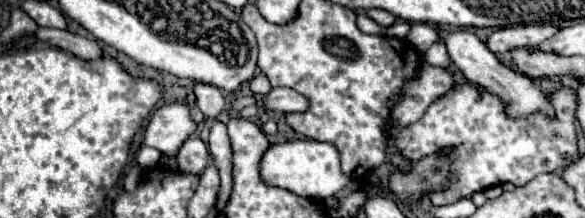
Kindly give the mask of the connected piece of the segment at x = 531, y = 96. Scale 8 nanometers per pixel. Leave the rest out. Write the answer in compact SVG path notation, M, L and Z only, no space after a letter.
M453 31L443 39L445 47L447 47L447 55L451 59L451 63L465 75L467 81L477 83L483 89L489 89L491 93L499 95L503 101L507 101L507 113L511 117L523 117L529 115L531 111L545 111L547 115L553 115L553 109L549 105L549 101L545 99L545 91L541 87L537 87L535 83L529 81L529 77L511 71L509 67L501 65L497 61L497 57L489 51L489 47L473 33L469 31Z

